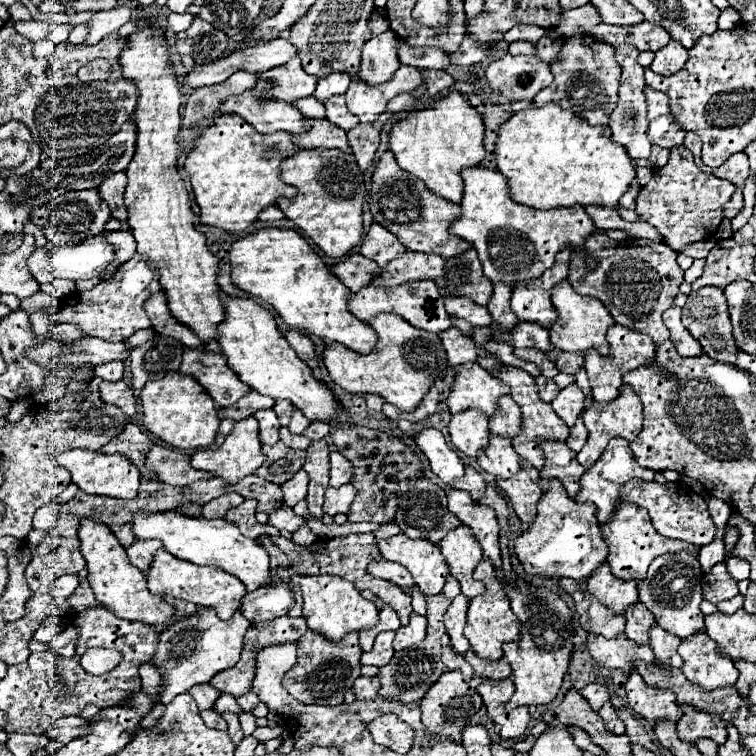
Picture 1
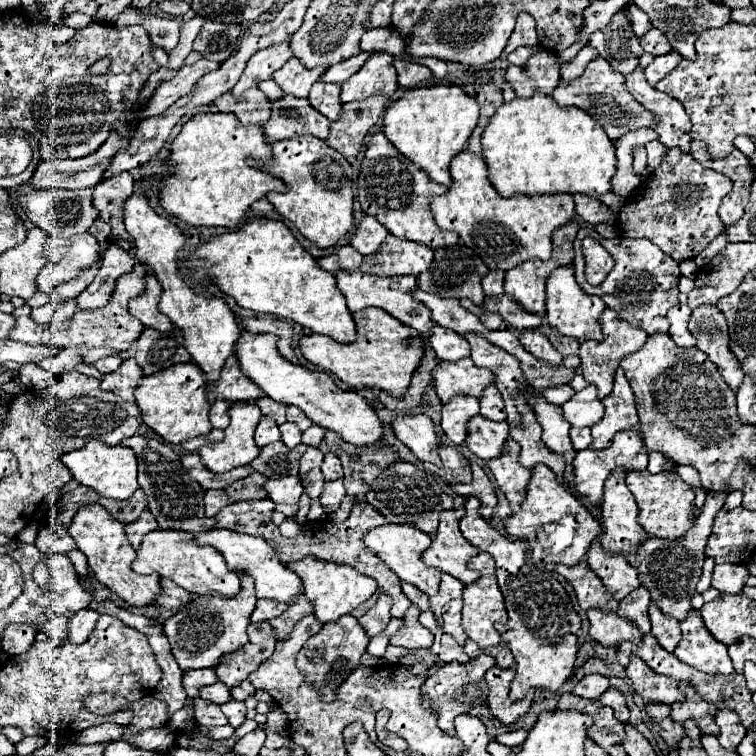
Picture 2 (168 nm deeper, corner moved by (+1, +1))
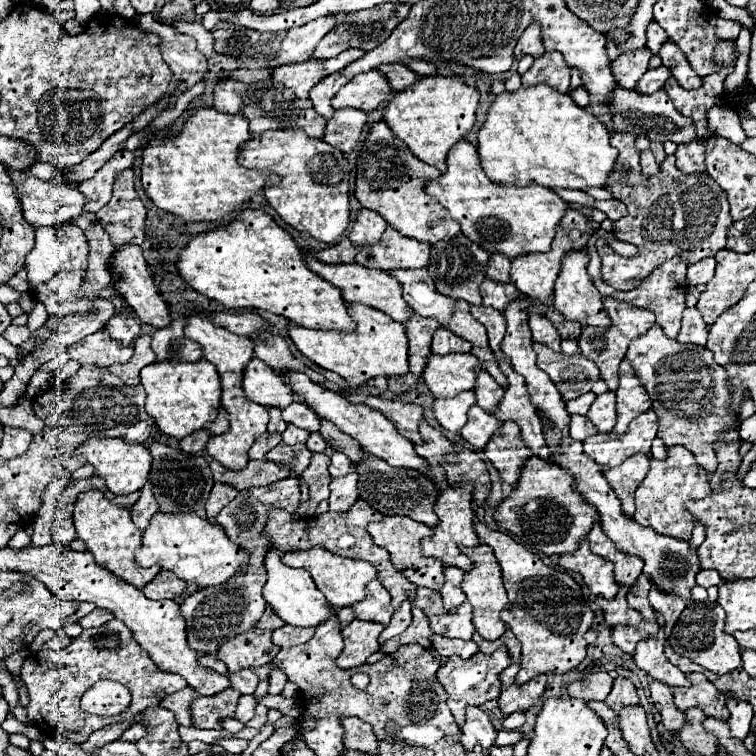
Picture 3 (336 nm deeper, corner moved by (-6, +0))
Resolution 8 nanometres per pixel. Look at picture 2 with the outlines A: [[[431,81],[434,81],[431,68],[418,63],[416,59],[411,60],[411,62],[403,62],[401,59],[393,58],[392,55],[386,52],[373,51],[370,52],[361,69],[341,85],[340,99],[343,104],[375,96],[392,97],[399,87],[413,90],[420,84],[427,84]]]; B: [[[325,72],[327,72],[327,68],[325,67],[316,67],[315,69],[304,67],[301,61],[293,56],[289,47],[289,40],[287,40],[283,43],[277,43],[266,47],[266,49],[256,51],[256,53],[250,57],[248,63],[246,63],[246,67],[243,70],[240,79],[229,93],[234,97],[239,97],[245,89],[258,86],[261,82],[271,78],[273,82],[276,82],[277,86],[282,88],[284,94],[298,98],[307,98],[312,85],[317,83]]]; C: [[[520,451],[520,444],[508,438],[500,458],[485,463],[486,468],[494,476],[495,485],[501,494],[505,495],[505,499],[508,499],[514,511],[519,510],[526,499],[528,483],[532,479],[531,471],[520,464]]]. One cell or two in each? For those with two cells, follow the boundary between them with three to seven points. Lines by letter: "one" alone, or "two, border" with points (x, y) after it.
A: two, border (394, 58), (392, 63), (397, 73), (397, 83), (399, 86)
B: two, border (293, 56), (280, 66), (271, 77)
C: one

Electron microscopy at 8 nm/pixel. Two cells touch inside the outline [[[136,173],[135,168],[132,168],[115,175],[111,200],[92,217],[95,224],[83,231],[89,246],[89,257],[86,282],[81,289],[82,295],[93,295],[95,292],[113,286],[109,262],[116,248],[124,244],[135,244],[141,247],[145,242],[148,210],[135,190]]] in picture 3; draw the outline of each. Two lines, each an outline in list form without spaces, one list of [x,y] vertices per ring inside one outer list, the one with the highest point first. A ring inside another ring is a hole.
[[[135,168],[115,175],[112,198],[92,217],[107,231],[116,248],[124,244],[141,245],[146,238],[148,210],[135,190]]]
[[[93,220],[95,224],[83,231],[89,246],[89,257],[86,282],[81,289],[82,295],[93,295],[95,292],[113,286],[109,262],[116,246],[112,244],[109,234],[99,221]]]

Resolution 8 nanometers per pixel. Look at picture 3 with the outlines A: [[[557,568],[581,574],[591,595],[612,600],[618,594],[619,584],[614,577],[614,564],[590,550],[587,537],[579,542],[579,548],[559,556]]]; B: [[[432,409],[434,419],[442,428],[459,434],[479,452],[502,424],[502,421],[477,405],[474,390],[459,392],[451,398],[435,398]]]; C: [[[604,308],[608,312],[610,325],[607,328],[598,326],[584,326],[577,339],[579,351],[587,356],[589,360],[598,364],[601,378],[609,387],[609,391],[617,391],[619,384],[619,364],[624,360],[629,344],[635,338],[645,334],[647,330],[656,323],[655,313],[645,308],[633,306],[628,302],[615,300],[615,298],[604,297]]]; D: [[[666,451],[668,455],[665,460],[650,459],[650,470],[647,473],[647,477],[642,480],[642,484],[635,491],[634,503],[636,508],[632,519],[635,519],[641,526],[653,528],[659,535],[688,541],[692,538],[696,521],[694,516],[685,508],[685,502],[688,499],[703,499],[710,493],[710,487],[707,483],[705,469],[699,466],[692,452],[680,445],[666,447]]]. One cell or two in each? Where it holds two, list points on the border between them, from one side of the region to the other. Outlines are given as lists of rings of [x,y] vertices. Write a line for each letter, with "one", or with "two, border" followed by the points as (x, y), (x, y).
A: one
B: two, border (476, 403), (466, 412), (466, 422), (458, 430), (458, 433)
C: one
D: one

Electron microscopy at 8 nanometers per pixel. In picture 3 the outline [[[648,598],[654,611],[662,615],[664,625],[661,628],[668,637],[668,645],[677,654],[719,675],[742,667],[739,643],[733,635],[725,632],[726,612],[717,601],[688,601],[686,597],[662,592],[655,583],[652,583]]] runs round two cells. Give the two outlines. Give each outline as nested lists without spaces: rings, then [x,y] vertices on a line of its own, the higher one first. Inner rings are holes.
[[[652,583],[648,598],[654,611],[662,615],[664,625],[661,628],[664,629],[664,633],[669,637],[671,629],[677,623],[681,612],[687,607],[688,600],[686,597],[677,594],[662,592],[662,589],[655,583]]]
[[[711,599],[688,601],[687,607],[681,612],[677,623],[671,629],[668,645],[677,654],[690,658],[698,666],[714,672],[714,674],[727,674],[742,667],[741,650],[739,643],[733,635],[725,632],[726,612],[717,601]]]

